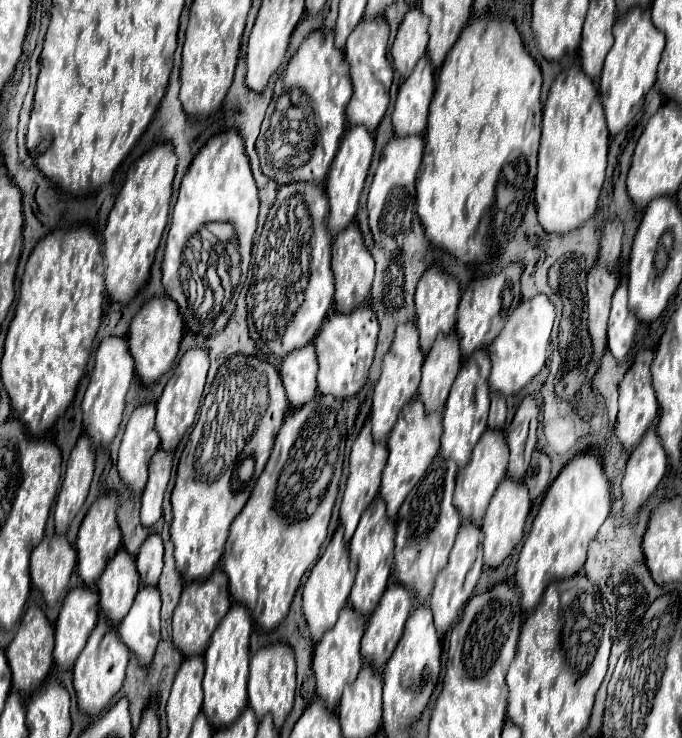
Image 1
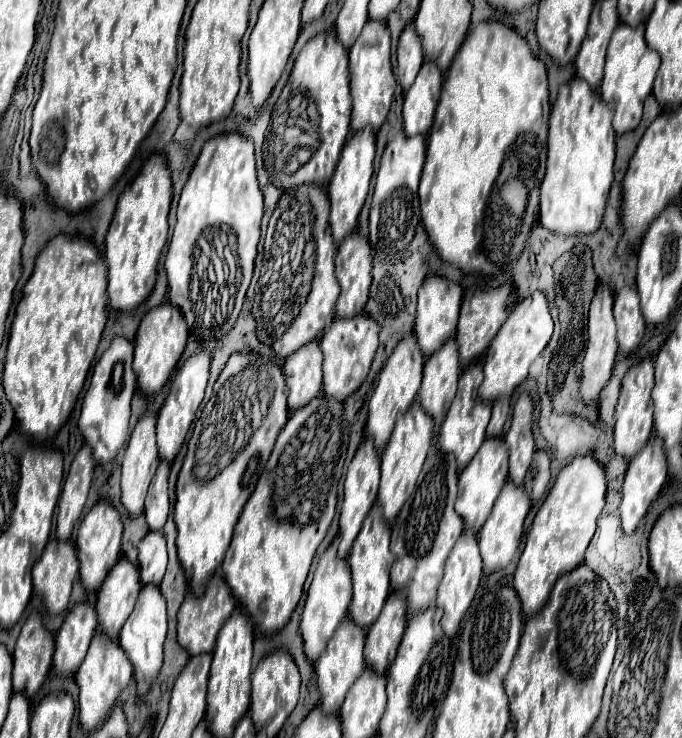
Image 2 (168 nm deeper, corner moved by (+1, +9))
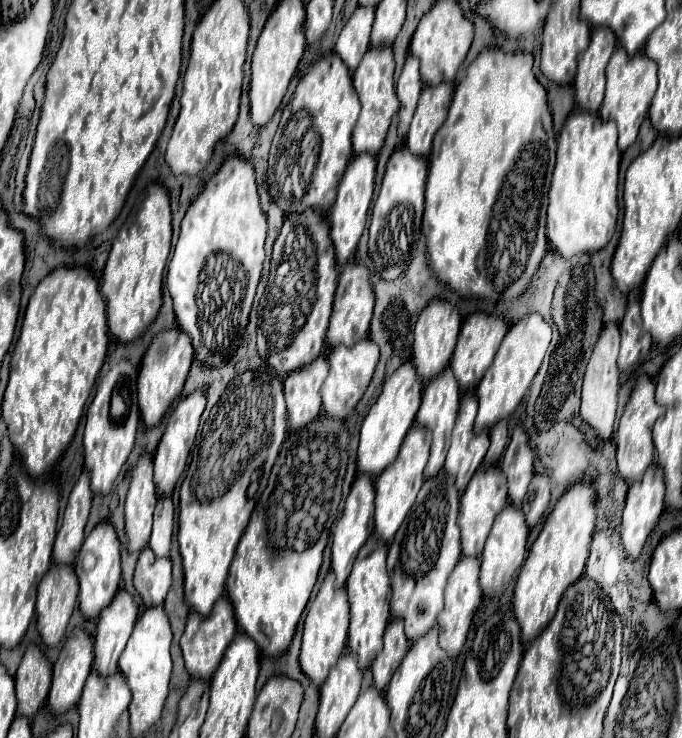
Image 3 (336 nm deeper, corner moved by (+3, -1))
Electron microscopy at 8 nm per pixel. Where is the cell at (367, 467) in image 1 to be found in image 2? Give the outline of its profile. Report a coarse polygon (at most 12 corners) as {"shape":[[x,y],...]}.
{"shape":[[367,436],[345,476],[339,556],[377,498],[379,450]]}

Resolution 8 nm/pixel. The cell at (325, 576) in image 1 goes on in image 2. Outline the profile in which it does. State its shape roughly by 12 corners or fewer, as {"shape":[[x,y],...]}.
{"shape":[[339,536],[321,554],[301,614],[305,654],[347,616],[351,568],[337,558]]}

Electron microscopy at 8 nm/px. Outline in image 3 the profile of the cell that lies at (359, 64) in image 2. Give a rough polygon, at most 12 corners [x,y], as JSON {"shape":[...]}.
{"shape":[[391,46],[353,74],[361,116],[355,154],[377,156],[399,110]]}

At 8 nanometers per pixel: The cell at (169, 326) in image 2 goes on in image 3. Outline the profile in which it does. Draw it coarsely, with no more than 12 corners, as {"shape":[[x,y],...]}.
{"shape":[[179,328],[155,336],[137,380],[147,428],[183,392],[191,338]]}

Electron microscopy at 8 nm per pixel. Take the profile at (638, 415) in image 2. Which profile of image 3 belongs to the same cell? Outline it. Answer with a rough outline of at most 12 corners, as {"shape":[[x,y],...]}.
{"shape":[[641,376],[615,434],[627,484],[653,462],[651,428],[661,414],[655,382]]}

